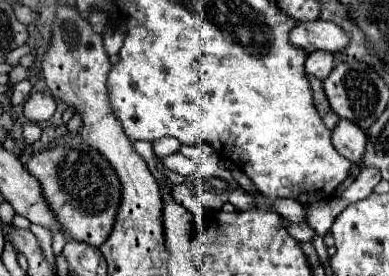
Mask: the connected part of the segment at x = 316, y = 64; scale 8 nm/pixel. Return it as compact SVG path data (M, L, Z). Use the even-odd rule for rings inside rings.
M322 50L308 54L306 64L304 64L306 74L312 74L312 76L316 76L320 80L324 80L332 72L332 68L334 68L334 54L322 52Z

